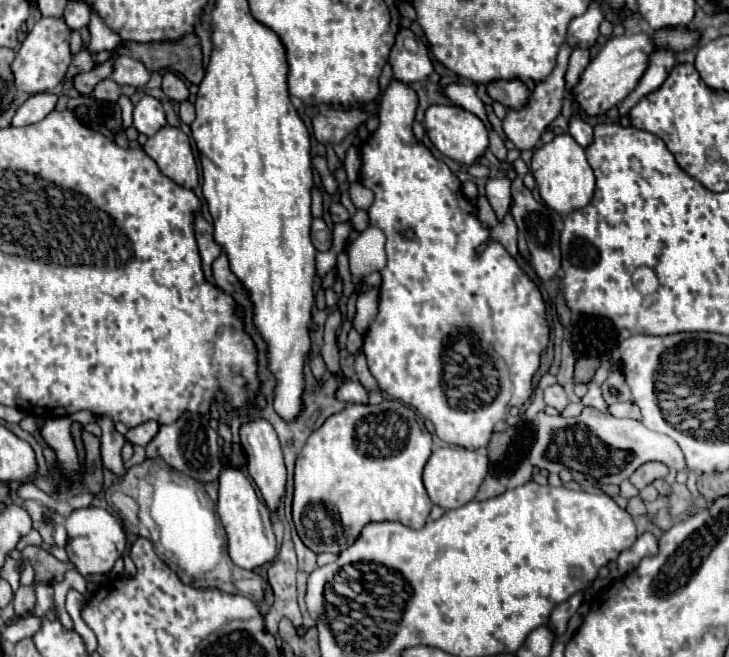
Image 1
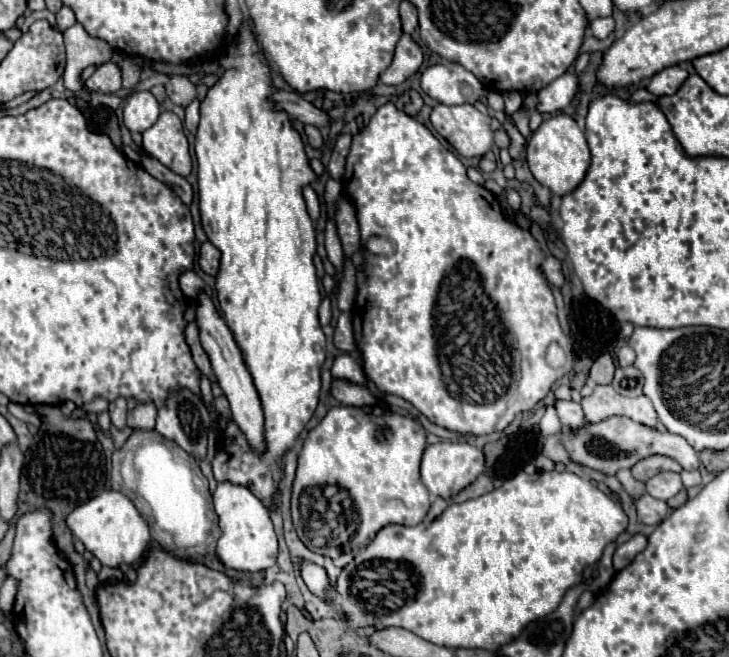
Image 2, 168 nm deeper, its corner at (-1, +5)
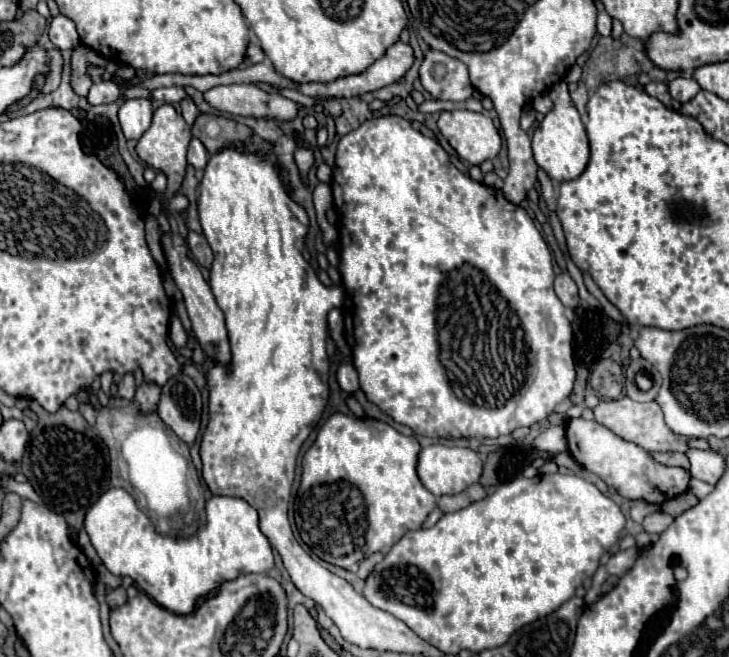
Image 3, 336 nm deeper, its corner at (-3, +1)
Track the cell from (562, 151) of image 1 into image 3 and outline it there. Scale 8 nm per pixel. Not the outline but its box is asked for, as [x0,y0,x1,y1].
[532,82,590,182]

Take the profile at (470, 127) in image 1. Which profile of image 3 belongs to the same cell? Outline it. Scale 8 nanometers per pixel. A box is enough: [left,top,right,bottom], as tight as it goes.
[438,112,502,164]

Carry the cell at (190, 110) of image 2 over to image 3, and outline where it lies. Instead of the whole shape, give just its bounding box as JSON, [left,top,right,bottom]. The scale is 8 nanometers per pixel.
[188,138,208,170]

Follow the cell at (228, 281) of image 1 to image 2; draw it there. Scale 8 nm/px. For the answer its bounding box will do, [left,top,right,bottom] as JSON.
[200,242,220,276]

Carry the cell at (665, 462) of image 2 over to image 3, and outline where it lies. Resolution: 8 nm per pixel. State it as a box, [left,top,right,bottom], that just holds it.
[652,452,690,470]

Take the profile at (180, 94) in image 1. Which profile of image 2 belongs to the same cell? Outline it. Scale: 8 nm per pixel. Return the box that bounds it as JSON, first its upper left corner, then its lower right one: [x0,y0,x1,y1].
[166,76,196,106]

